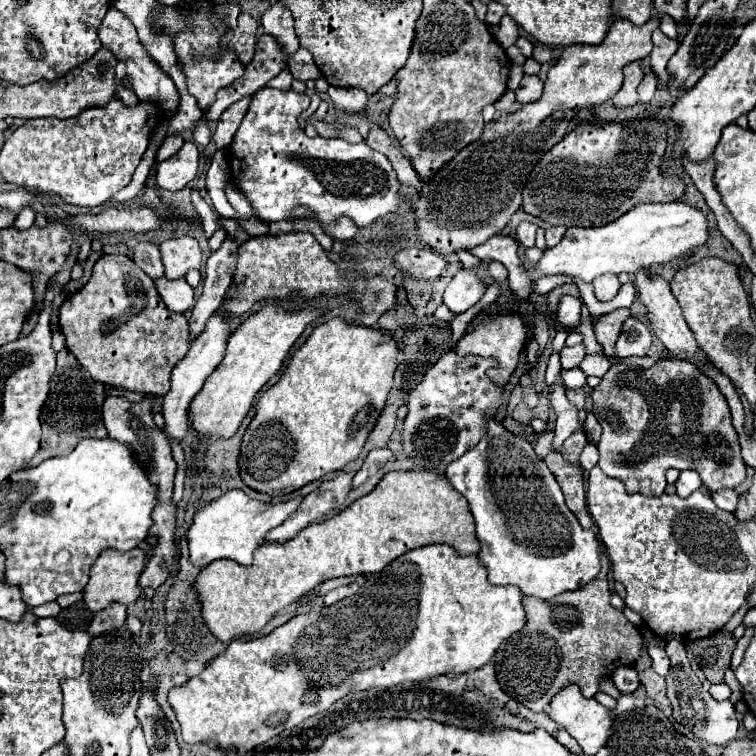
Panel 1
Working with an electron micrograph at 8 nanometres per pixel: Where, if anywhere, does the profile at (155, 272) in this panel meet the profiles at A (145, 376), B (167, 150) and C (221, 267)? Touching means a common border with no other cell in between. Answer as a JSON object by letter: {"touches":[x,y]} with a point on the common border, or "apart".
{"A":{"touches":[142,269]},"B":"apart","C":"apart"}

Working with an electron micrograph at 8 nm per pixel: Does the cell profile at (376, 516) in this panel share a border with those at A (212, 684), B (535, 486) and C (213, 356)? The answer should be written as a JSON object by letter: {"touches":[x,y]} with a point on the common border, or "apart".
{"A":{"touches":[421,547]},"B":{"touches":[468,509]},"C":"apart"}

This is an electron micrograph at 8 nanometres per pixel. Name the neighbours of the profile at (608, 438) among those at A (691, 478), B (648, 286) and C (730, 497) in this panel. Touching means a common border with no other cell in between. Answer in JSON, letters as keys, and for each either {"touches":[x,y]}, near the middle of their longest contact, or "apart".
{"A":{"touches":[697,472]},"B":{"touches":[683,359]},"C":{"touches":[721,488]}}

